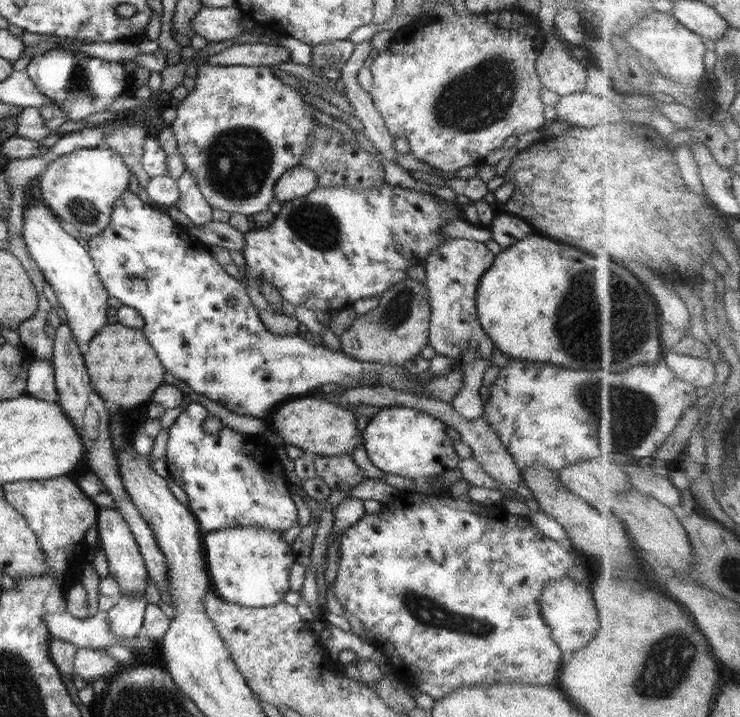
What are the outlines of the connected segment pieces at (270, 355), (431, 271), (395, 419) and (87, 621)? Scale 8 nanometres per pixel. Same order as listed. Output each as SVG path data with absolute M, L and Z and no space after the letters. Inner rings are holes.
M122 194L112 207L110 225L101 234L90 236L89 254L109 296L118 298L122 305L135 308L144 320L143 334L156 351L166 372L182 380L196 394L222 404L236 414L266 420L274 409L292 399L311 396L324 384L352 384L363 378L372 378L376 385L413 393L422 397L425 384L409 377L404 365L367 363L342 351L316 346L299 334L279 336L266 331L259 310L252 305L244 281L234 278L212 257L210 250L188 235L187 227L172 220L166 209L145 204L137 194ZM234 298L234 304L228 300Z
M448 237L434 252L428 254L424 264L431 308L428 344L438 355L454 358L454 364L462 366L463 389L449 403L460 416L471 421L480 418L485 410L478 390L483 385L486 367L494 364L492 355L496 346L482 330L476 308L479 280L490 269L494 258L495 255L490 252L486 243L469 238Z
M381 407L361 433L369 459L384 474L429 481L431 478L440 478L448 470L454 470L461 460L453 440L448 437L447 424L438 417L412 407Z
M68 611L47 612L43 621L51 636L71 642L76 648L92 650L114 646L117 636L111 631L107 612L98 611L90 618L74 617Z

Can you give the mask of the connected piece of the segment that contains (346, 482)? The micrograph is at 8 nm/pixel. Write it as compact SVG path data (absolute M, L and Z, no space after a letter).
M351 454L329 457L316 455L314 468L316 476L324 480L331 489L348 491L365 479Z

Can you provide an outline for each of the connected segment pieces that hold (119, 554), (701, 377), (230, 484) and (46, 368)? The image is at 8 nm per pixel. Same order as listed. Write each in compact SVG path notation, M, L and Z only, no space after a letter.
M99 507L95 524L98 527L98 544L104 550L109 576L114 577L118 581L121 596L140 595L146 599L146 580L148 580L149 575L147 574L144 559L139 551L135 534L130 530L127 520L116 509Z
M669 350L666 361L679 377L690 381L698 387L711 388L716 384L718 368L716 362L709 358L698 358L694 355L682 354Z
M192 401L176 418L168 433L166 462L169 477L181 486L188 497L187 507L196 517L202 533L217 531L228 527L257 526L284 532L298 522L296 502L290 495L293 483L289 467L283 464L280 451L269 451L260 435L246 435L223 424L216 433L208 434L202 428L203 421L212 417L203 403Z
M31 358L27 370L26 394L38 399L58 403L59 394L55 387L55 374L48 359Z

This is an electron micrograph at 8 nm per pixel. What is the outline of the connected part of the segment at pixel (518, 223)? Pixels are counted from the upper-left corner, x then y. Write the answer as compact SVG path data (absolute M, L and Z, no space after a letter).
M509 213L496 216L488 229L492 239L504 248L512 246L526 236L536 235L534 232L537 232L528 222Z

